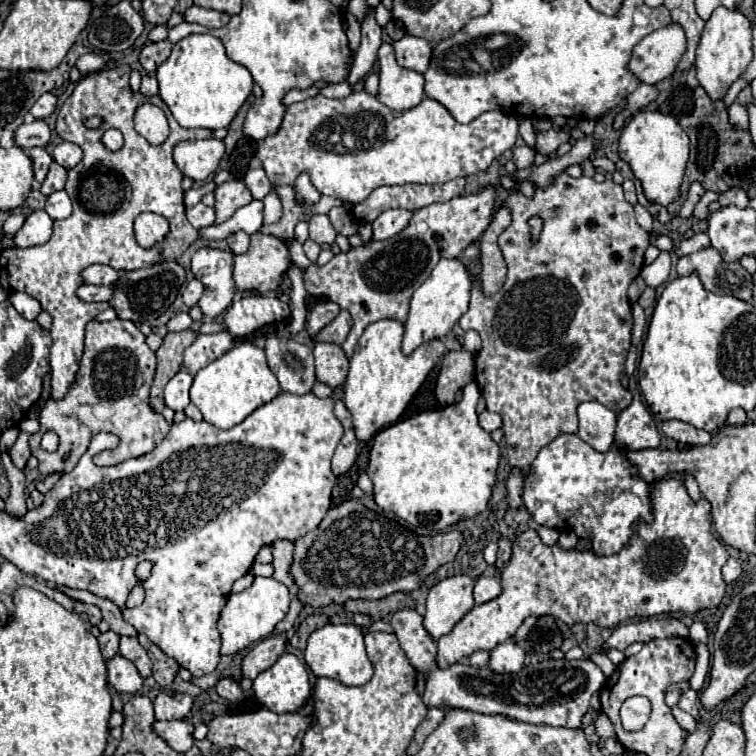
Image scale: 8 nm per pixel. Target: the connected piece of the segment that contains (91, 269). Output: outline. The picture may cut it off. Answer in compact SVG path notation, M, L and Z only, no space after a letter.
M89 265L81 271L81 279L91 285L109 285L119 279L119 273L109 265Z

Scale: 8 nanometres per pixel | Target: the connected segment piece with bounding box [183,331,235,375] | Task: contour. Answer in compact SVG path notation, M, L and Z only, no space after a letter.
M223 331L223 333L213 333L213 335L197 335L195 343L185 349L185 361L183 369L189 371L189 375L197 375L197 371L211 361L219 359L223 353L227 353L233 347L233 337Z

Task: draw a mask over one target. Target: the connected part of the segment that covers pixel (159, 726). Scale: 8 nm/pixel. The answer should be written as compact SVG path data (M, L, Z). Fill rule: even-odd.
M181 719L181 721L157 721L155 731L167 741L171 749L177 753L187 753L193 745L193 723Z

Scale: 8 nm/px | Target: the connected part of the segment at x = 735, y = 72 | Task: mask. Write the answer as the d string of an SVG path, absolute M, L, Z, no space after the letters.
M717 7L711 19L705 23L699 47L697 47L697 81L707 91L711 101L723 99L729 87L745 73L753 59L751 51L751 23L739 11L729 11L725 7Z

